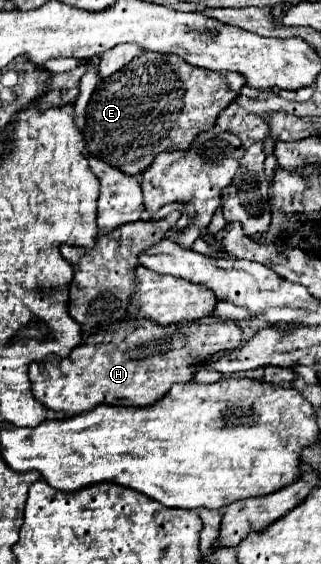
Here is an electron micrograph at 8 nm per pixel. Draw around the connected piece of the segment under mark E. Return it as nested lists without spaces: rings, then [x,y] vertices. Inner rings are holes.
[[[142,53],[114,75],[98,81],[86,107],[86,149],[128,175],[140,175],[160,151],[188,149],[190,141],[210,129],[228,103],[238,97],[244,83],[238,73],[210,73],[186,65],[182,57]]]

